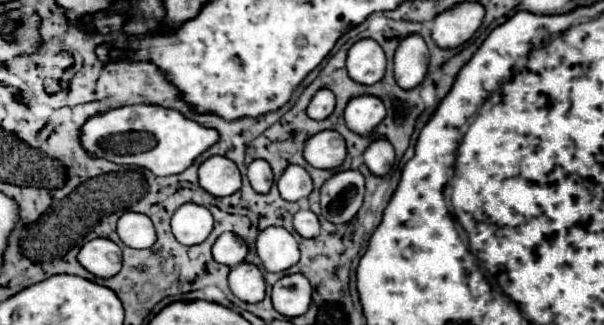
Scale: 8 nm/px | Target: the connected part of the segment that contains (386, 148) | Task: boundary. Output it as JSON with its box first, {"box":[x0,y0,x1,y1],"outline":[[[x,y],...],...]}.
{"box":[364,139,394,177],"outline":[[[376,139],[366,149],[364,163],[372,175],[376,175],[376,177],[386,175],[394,163],[394,147],[390,147],[390,143],[386,143],[386,139]]]}

